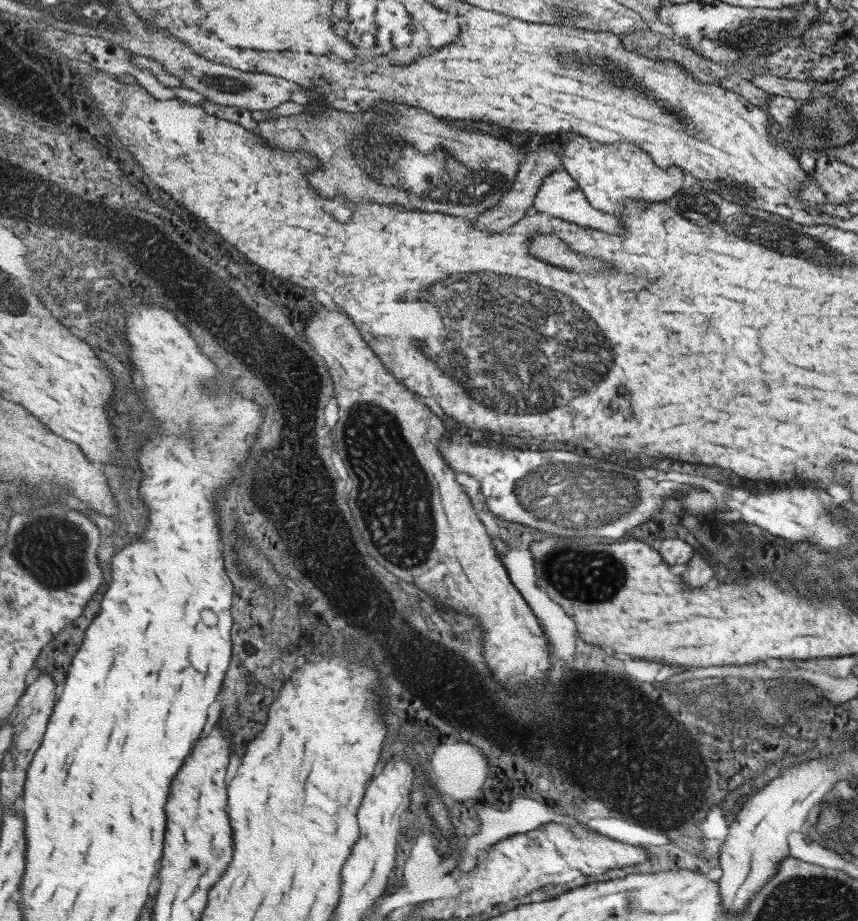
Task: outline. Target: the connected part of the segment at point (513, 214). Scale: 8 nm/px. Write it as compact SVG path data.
M539 148L536 151L527 153L526 161L523 168L518 172L518 180L514 184L511 192L508 192L502 200L492 206L491 212L485 212L479 220L477 220L477 228L479 230L495 230L495 232L503 232L511 228L518 220L526 215L527 210L534 206L534 202L544 180L558 170L564 169L563 155L559 156L555 148Z

